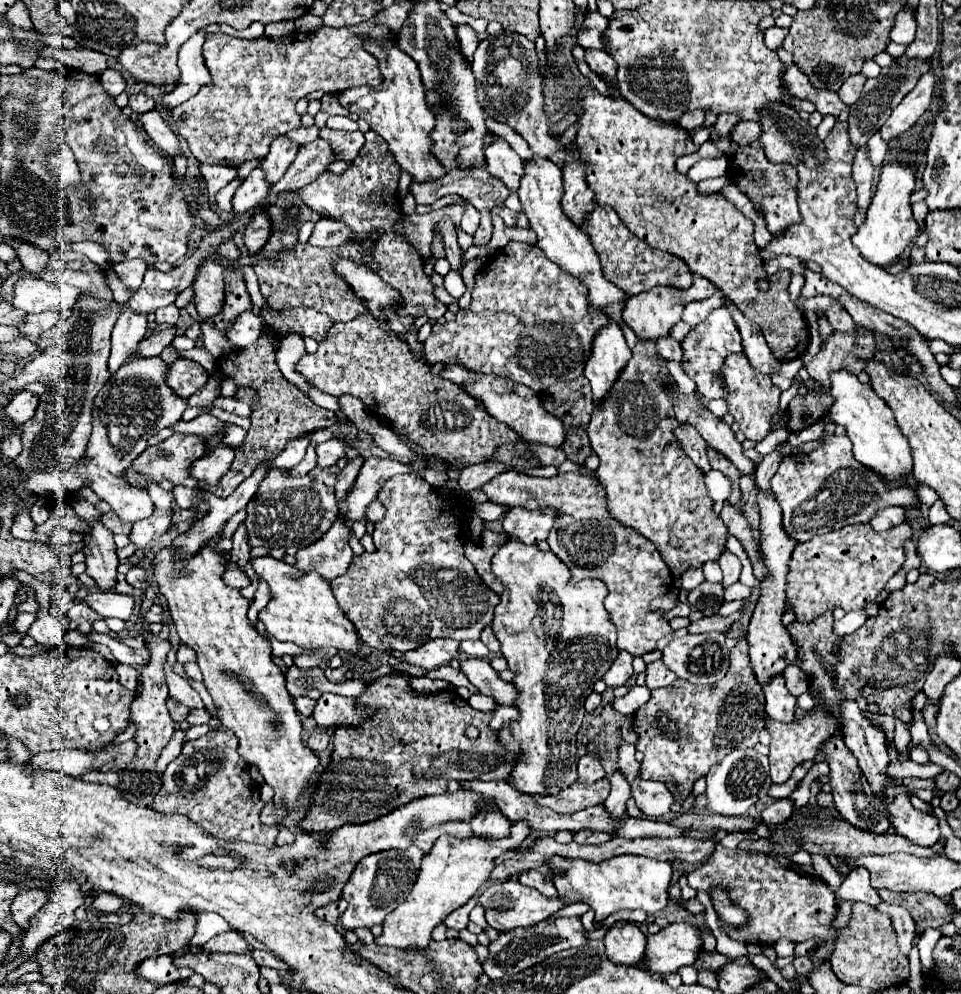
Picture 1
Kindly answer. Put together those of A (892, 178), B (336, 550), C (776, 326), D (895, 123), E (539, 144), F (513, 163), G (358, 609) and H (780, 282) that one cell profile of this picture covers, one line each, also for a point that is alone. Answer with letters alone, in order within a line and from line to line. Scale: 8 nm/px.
A
B
C H
D
E
F
G

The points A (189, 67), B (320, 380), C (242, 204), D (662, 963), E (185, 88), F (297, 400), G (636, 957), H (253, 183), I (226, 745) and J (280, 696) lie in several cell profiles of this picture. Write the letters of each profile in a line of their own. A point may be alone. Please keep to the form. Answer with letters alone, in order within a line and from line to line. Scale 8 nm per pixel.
A E
B
C H
D
F
G
I
J

